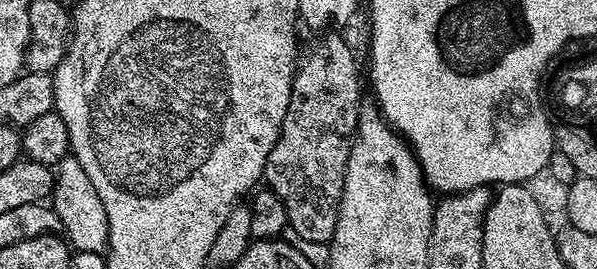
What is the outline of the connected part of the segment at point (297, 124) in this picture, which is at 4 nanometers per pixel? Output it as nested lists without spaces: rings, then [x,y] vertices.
[[[327,33],[311,47],[307,56],[295,68],[295,77],[291,81],[291,100],[285,113],[283,129],[279,140],[267,158],[263,170],[266,186],[285,205],[287,226],[291,227],[300,239],[309,242],[330,244],[339,220],[339,206],[343,196],[345,169],[351,152],[351,140],[355,126],[359,124],[359,71],[355,68],[355,55],[351,47],[339,36],[339,33]]]

